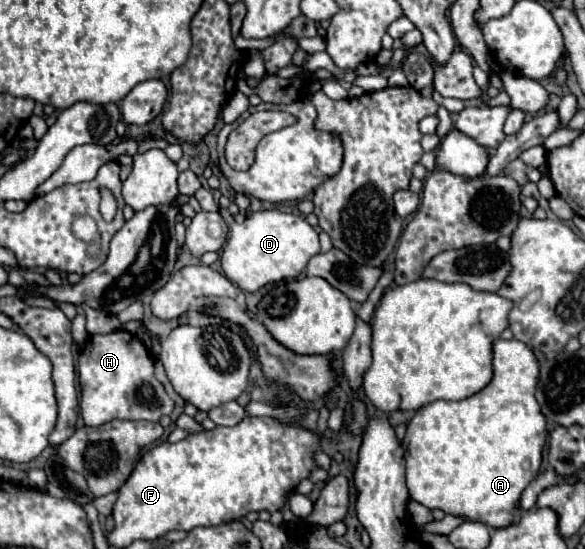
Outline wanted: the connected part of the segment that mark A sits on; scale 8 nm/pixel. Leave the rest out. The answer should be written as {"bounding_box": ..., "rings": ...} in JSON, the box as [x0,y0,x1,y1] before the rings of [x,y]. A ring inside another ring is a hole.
{"bounding_box":[403,339,547,529],"rings":[[[497,339],[495,371],[485,389],[455,403],[433,401],[421,407],[403,439],[411,499],[495,529],[519,521],[519,497],[537,477],[547,439],[545,417],[535,401],[537,377],[539,363],[525,343]]]}

